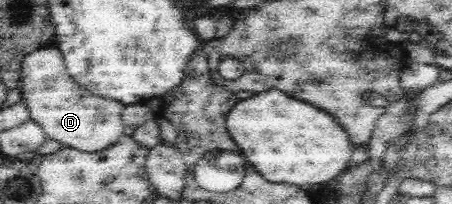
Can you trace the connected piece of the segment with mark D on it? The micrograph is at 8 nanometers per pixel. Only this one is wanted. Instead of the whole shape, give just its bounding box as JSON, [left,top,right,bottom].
[20,45,125,152]

